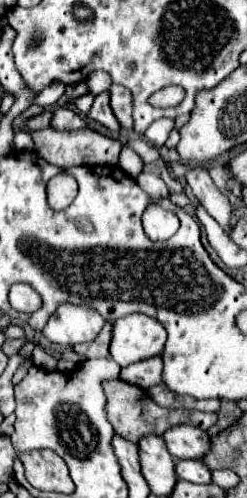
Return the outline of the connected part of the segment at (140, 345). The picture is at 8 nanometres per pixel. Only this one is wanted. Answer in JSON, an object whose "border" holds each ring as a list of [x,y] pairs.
{"border":[[[131,313],[113,321],[111,331],[111,357],[121,365],[131,365],[135,361],[161,355],[167,333],[159,321],[153,317]]]}

